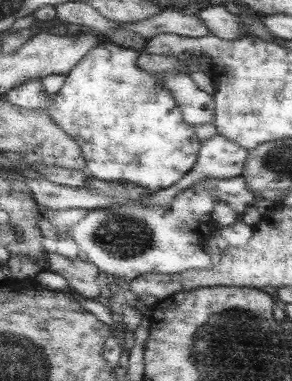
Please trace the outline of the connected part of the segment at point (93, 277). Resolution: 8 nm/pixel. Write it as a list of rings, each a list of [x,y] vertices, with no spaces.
[[[49,251],[46,253],[46,261],[47,271],[57,272],[65,277],[74,293],[90,300],[97,299],[101,295],[100,269],[94,263],[89,263],[80,257],[67,259],[57,252]]]

